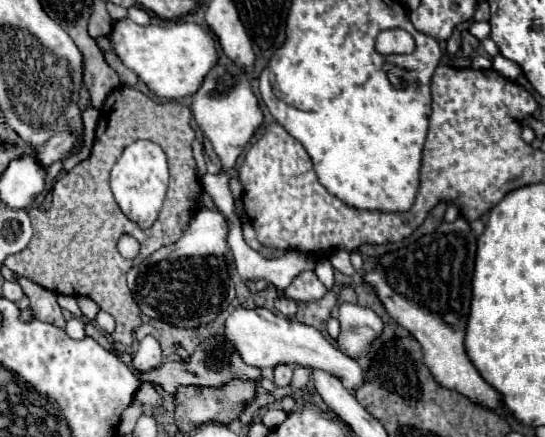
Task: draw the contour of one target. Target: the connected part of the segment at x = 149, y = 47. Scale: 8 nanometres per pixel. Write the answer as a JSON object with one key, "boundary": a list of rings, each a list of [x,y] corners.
{"boundary":[[[125,17],[113,23],[109,41],[123,65],[131,69],[153,95],[171,101],[193,93],[193,89],[201,85],[201,77],[205,77],[205,73],[209,73],[209,69],[217,61],[217,49],[211,35],[201,25],[187,21],[173,21],[165,27],[141,27]]]}

